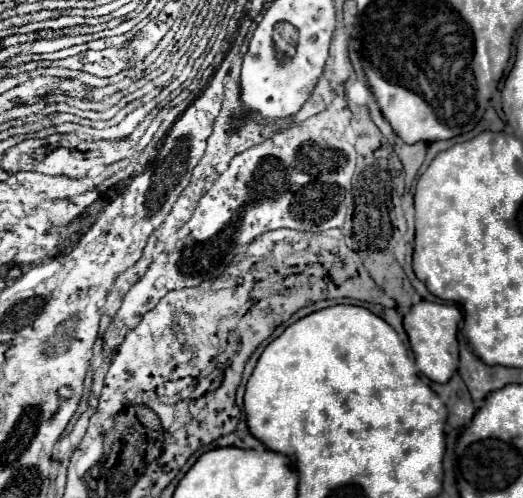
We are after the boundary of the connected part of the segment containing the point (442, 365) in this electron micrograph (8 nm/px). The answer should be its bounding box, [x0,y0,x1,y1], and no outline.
[404,300,462,382]

